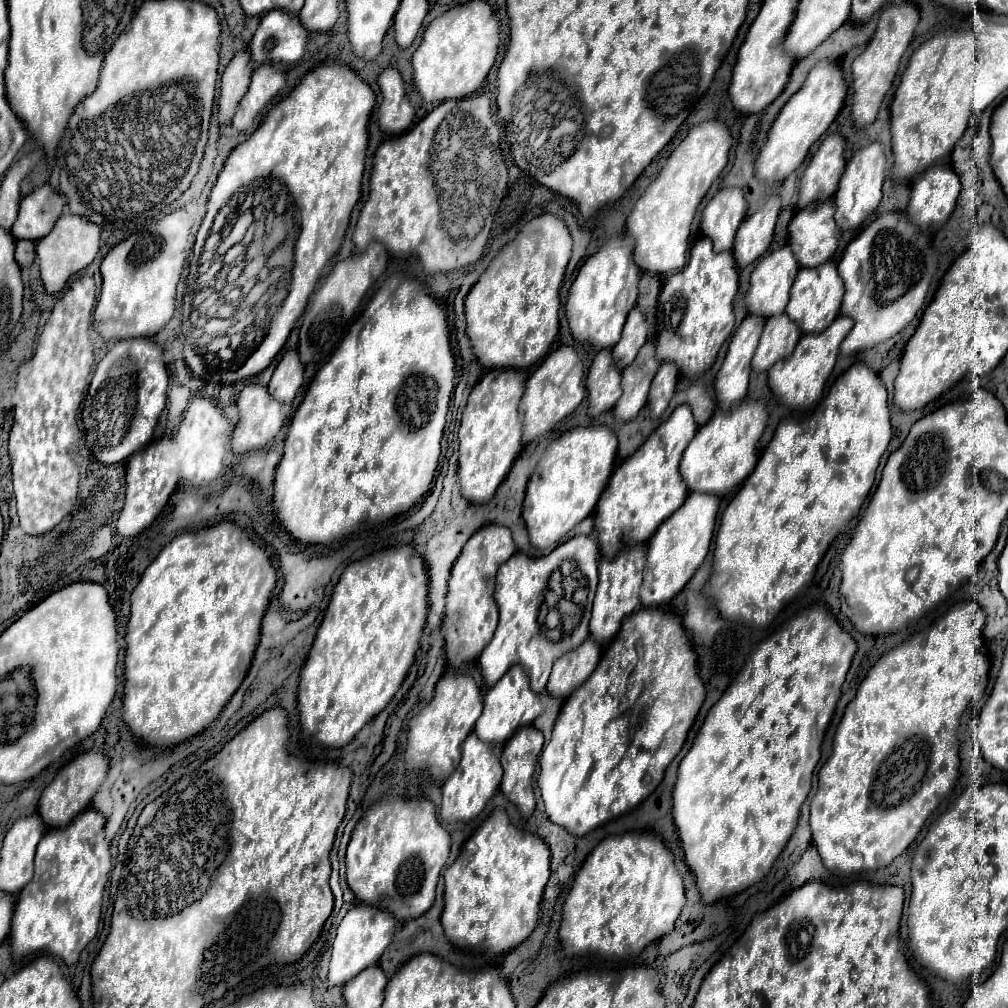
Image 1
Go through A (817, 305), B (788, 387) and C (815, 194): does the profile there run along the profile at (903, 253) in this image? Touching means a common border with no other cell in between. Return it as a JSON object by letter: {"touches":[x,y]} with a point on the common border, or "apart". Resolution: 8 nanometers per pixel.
{"A":{"touches":[843,286]},"B":{"touches":[851,326]},"C":"apart"}

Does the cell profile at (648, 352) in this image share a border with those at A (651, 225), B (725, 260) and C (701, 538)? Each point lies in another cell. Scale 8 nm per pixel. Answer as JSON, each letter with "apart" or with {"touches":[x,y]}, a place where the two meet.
{"A":"apart","B":{"touches":[654,351]},"C":"apart"}

